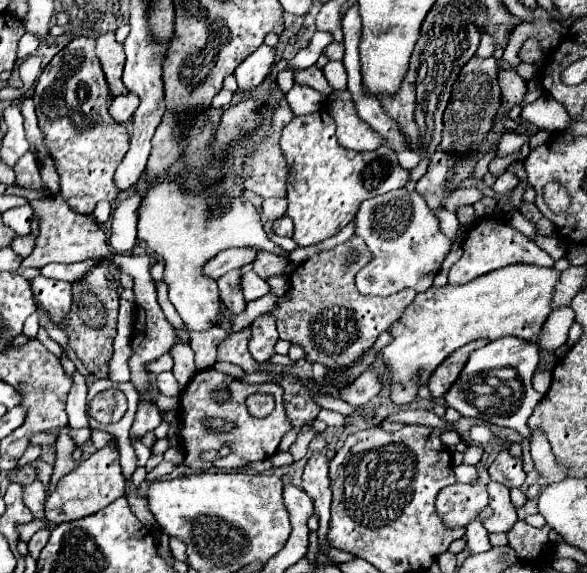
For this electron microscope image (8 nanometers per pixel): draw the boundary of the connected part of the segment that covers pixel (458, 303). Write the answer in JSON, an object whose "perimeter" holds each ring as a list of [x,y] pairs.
{"perimeter":[[[514,264],[510,268],[500,268],[498,272],[490,272],[486,276],[480,276],[478,280],[472,280],[462,286],[442,286],[442,288],[430,288],[424,294],[416,294],[412,304],[406,306],[402,312],[402,318],[390,326],[392,342],[380,350],[382,362],[390,370],[390,400],[396,406],[406,406],[410,404],[418,388],[422,384],[428,384],[432,372],[460,346],[478,340],[478,338],[488,338],[488,340],[498,340],[502,336],[516,336],[522,340],[532,340],[534,344],[538,342],[542,324],[546,322],[550,310],[550,296],[554,290],[554,284],[558,282],[560,272],[554,268],[534,268],[528,264]]]}

